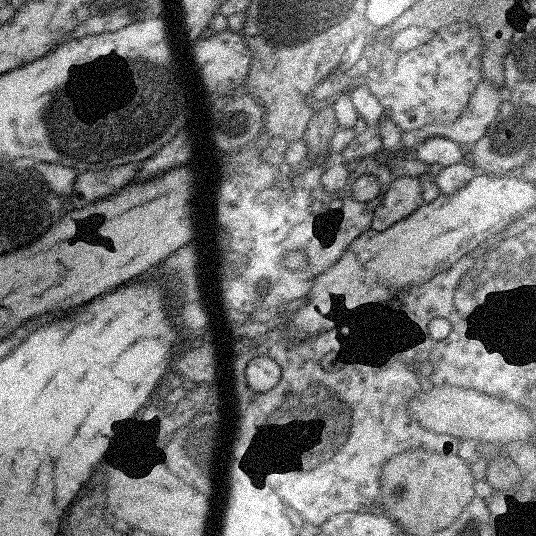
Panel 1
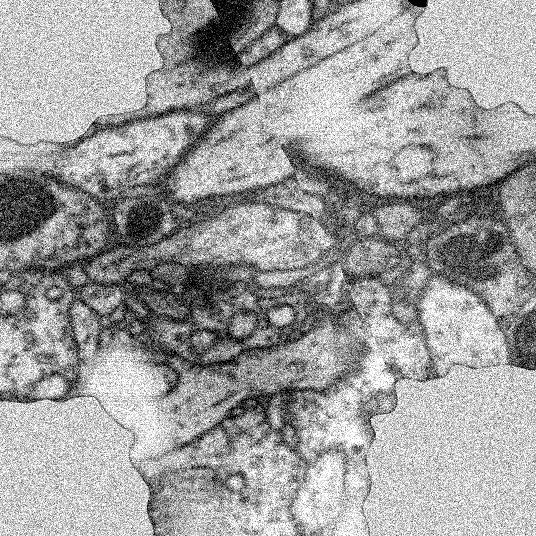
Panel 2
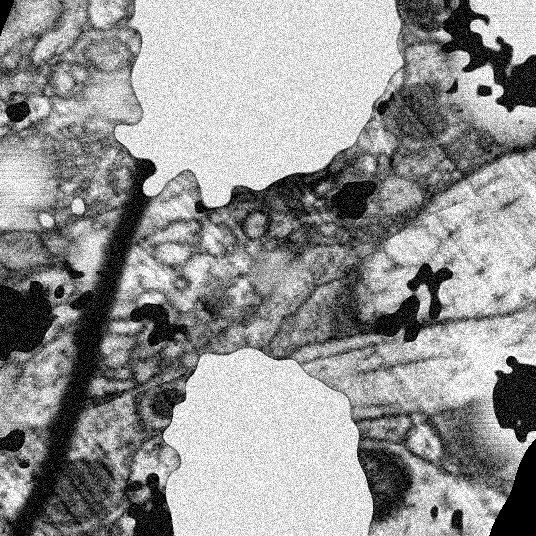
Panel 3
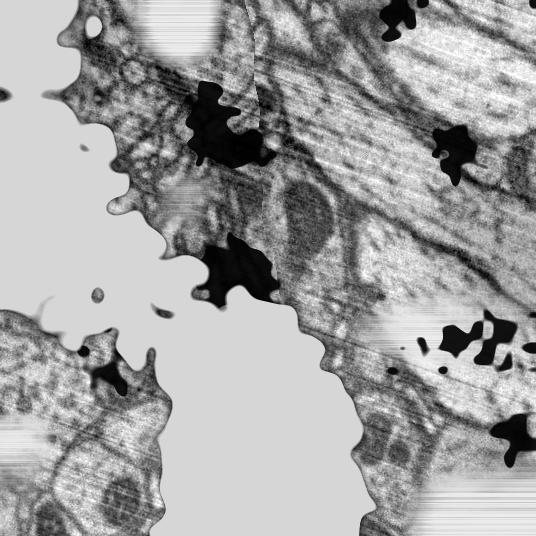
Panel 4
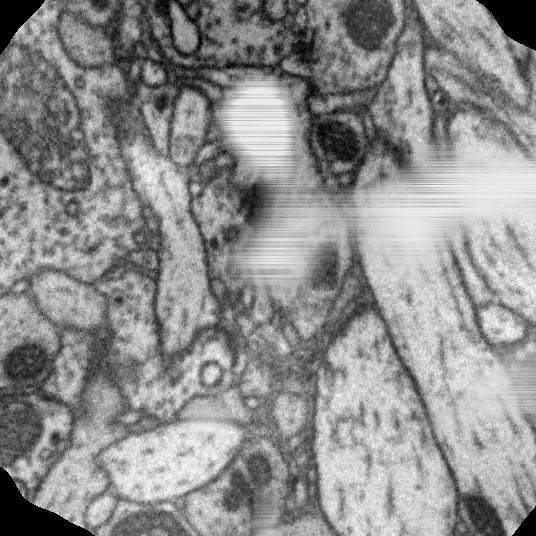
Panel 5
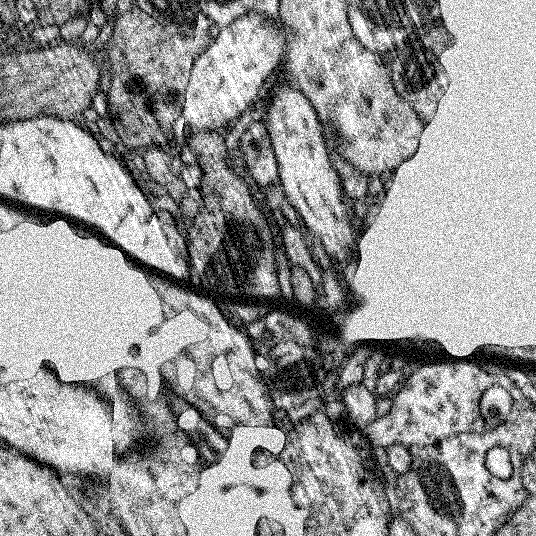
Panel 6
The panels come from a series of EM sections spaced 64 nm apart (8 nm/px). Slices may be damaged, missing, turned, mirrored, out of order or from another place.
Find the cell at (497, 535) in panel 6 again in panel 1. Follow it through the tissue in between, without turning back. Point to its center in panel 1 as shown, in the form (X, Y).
(495, 17)

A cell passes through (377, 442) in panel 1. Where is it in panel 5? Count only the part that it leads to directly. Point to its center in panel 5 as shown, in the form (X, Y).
(158, 386)

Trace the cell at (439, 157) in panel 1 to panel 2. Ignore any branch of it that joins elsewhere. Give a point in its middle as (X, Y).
(88, 325)

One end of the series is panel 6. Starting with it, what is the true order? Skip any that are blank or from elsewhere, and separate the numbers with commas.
6, 4, 5, 2, 3, 1

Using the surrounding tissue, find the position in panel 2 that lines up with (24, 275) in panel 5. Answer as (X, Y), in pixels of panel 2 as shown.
(308, 523)

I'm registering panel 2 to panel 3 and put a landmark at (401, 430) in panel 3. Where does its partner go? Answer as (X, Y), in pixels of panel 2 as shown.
(285, 30)

